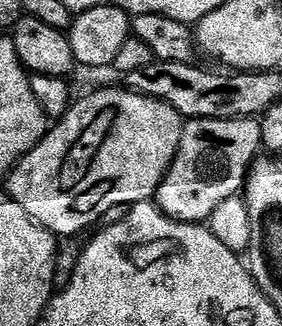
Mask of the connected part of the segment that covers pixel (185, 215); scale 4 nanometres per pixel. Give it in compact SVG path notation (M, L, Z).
M189 119L185 122L178 153L164 174L162 185L154 196L154 202L164 215L179 223L207 224L208 218L226 201L226 197L240 195L246 186L248 173L261 154L260 124L249 119Z

